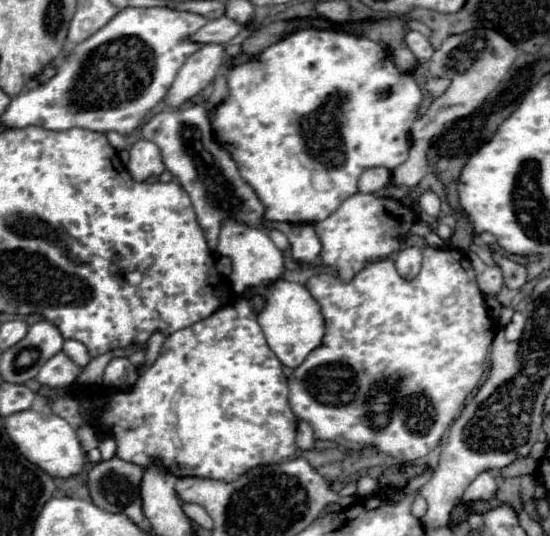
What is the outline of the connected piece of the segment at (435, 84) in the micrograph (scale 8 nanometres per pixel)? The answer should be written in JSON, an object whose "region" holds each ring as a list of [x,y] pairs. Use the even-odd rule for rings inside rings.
{"region":[[[429,76],[429,78],[425,80],[425,90],[427,90],[433,98],[437,98],[439,94],[443,94],[443,90],[447,90],[449,84],[451,84],[451,82],[447,82],[447,78],[435,78],[435,76]]]}

